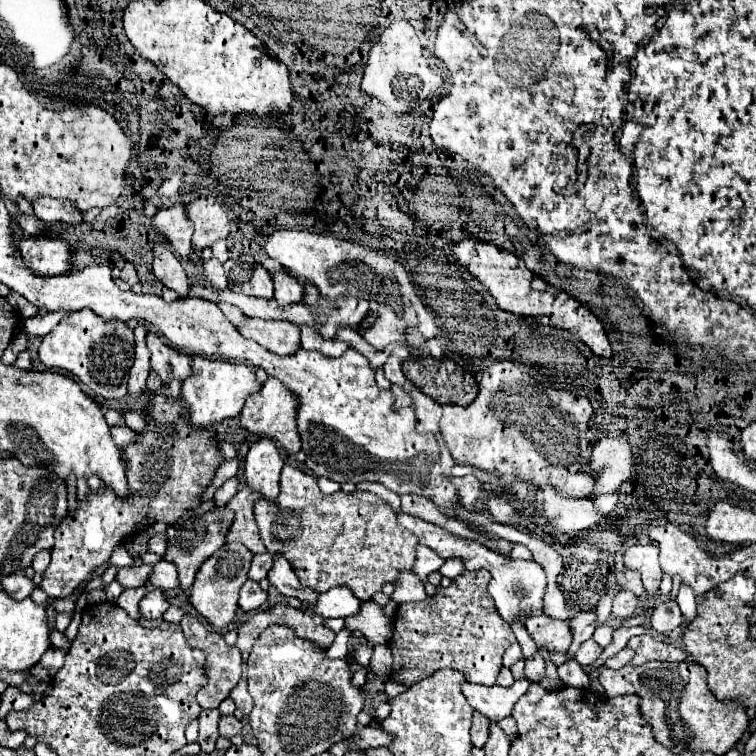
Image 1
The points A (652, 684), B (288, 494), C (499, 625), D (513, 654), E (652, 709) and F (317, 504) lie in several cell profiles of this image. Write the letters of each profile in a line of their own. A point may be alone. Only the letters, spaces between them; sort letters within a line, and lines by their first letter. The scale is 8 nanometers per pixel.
A E
B F
C
D

